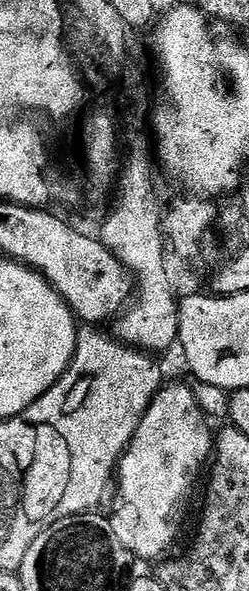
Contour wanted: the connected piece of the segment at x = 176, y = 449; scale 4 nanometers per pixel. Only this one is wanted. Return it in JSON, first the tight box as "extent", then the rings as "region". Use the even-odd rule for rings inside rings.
{"extent":[116,386,215,560],"region":[[[163,386],[149,409],[142,414],[130,446],[122,452],[116,464],[118,491],[123,501],[134,510],[130,547],[140,558],[161,560],[173,545],[182,502],[189,497],[194,478],[201,473],[202,466],[203,471],[207,466],[215,442],[215,432],[210,432],[197,397],[186,387]]]}

